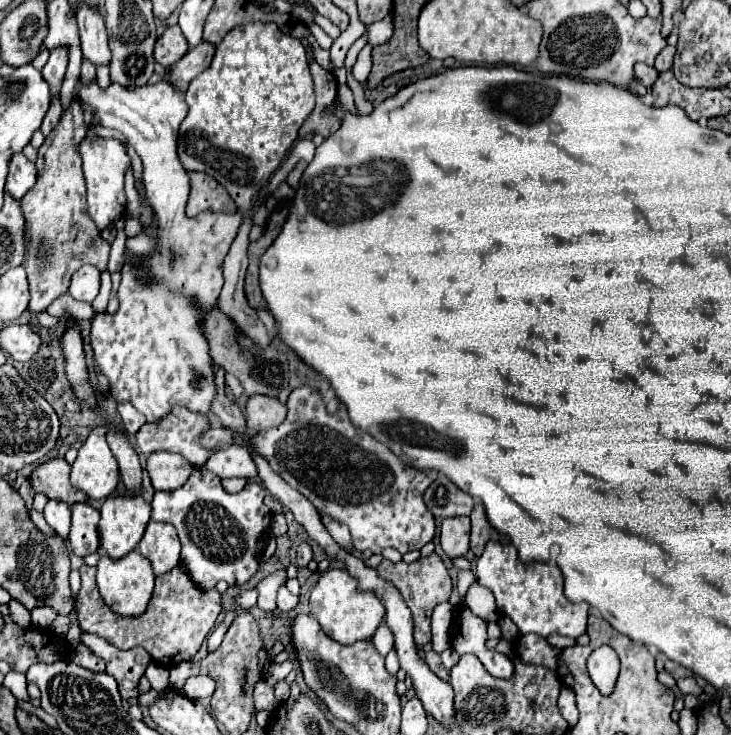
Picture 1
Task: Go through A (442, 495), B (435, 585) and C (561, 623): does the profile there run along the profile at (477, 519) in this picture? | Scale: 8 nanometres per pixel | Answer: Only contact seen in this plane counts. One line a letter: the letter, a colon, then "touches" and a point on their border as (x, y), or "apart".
A: touches (473, 507)
B: apart
C: touches (483, 548)

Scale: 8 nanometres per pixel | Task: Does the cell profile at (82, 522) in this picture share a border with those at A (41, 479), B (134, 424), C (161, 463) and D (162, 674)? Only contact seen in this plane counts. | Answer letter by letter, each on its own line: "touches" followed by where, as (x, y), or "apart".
A: touches (78, 502)
B: apart
C: apart
D: apart

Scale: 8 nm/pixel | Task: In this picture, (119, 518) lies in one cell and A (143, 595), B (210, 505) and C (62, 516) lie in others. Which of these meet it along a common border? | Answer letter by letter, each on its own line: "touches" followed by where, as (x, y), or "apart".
A: touches (120, 557)
B: touches (151, 511)
C: apart

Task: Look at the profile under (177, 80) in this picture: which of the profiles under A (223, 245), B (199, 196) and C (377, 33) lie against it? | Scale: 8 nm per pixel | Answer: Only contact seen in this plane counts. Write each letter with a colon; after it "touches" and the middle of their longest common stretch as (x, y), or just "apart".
A: touches (173, 86)
B: apart
C: apart

